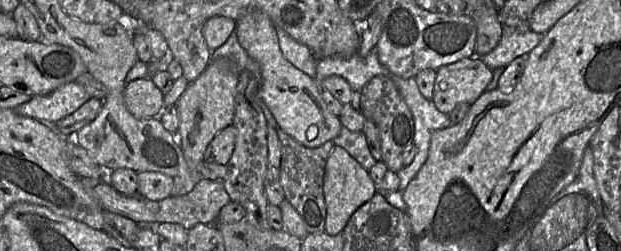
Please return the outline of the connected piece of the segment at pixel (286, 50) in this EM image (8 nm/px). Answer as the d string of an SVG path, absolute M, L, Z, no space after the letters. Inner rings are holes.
M276 27L276 33L283 57L294 67L315 79L319 59L306 45L293 39L283 29Z

